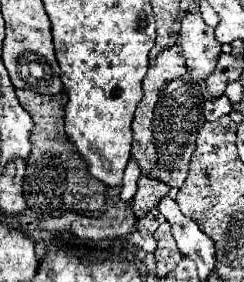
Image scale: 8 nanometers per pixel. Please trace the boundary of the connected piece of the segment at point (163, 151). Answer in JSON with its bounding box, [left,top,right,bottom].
[132,46,204,188]

